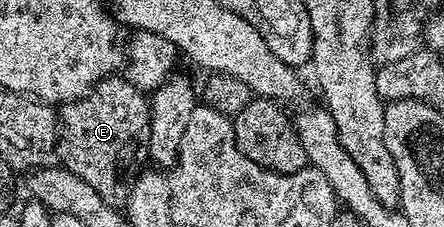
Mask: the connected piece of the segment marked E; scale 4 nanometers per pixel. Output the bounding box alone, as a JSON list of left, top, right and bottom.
[56,87,149,207]

